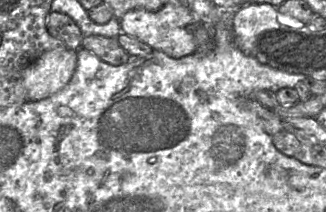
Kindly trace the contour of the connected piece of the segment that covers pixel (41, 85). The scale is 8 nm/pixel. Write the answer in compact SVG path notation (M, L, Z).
M66 46L41 54L21 74L27 102L41 101L58 92L69 82L76 66L77 52Z

